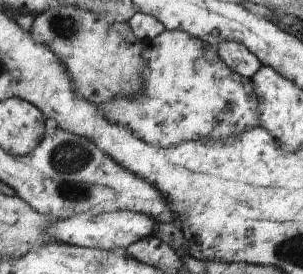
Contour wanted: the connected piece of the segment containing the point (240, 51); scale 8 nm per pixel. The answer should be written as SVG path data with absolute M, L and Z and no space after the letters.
M221 42L217 45L219 57L234 71L245 78L257 73L262 63L243 44Z

